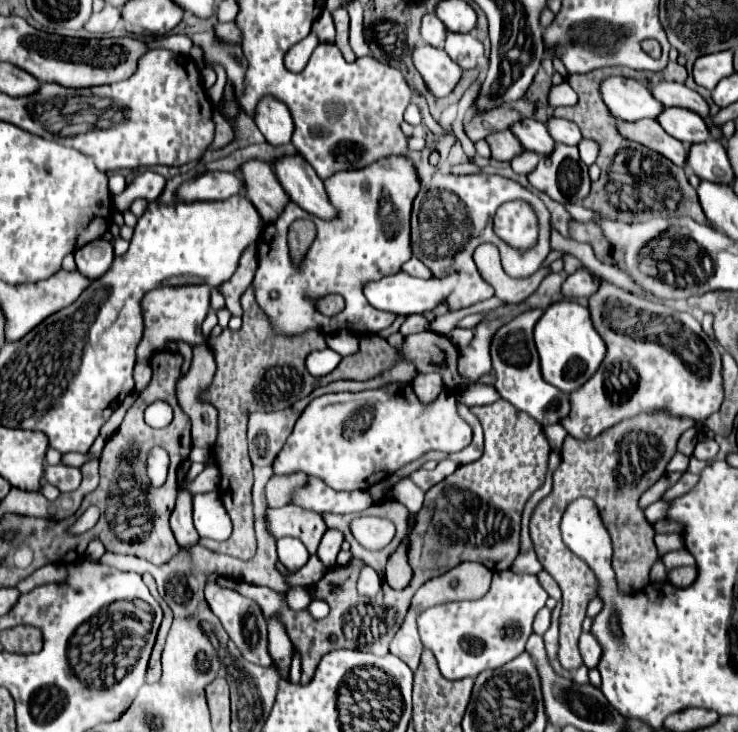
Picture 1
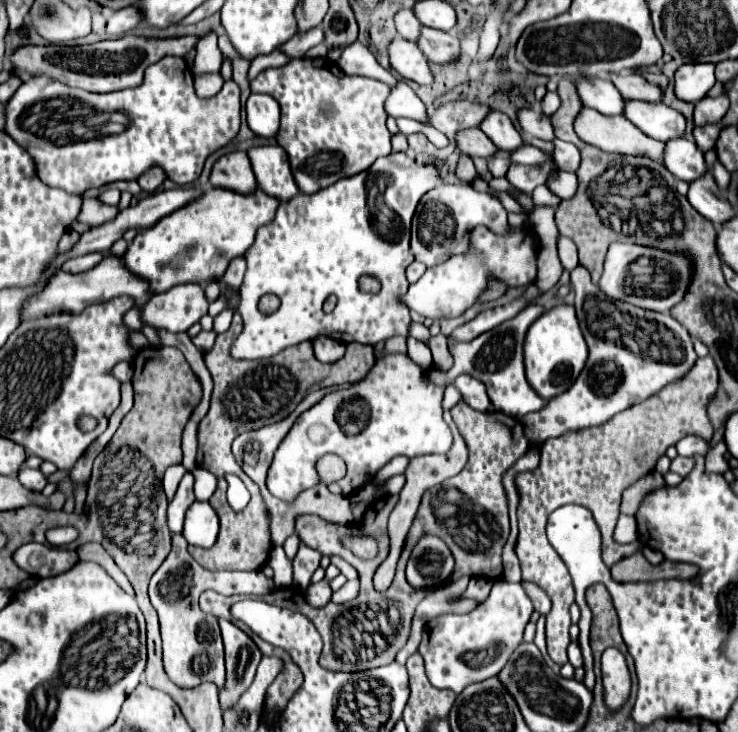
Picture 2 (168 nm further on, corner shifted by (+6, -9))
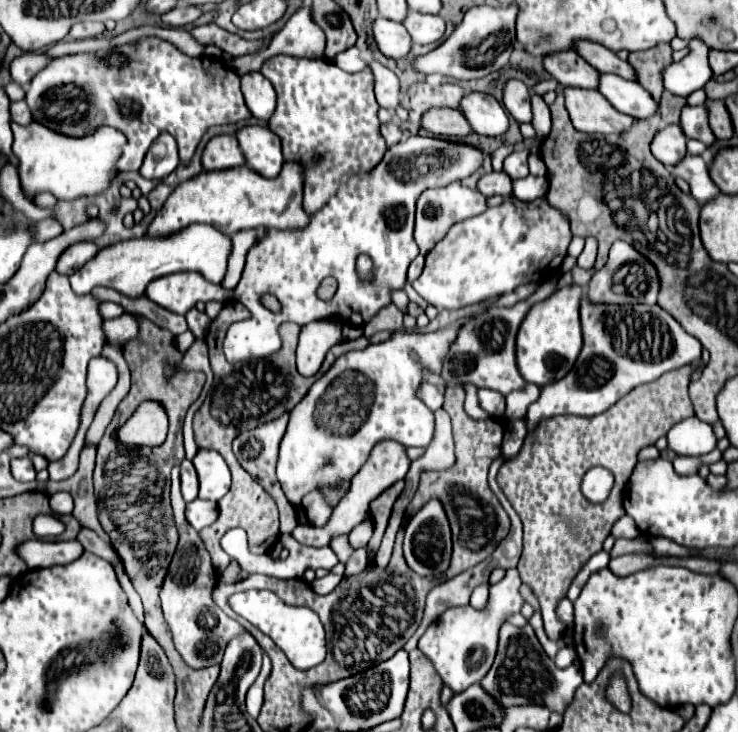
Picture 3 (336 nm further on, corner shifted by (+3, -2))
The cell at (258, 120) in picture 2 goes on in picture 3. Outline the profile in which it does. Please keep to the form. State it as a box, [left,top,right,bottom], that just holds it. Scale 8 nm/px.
[241,72,277,120]

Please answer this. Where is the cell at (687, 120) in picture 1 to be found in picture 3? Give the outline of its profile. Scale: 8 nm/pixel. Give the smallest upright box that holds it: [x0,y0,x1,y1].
[599,74,661,120]

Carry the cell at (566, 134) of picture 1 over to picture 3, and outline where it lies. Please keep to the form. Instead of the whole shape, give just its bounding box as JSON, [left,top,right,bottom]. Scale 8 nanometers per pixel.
[503,80,533,122]

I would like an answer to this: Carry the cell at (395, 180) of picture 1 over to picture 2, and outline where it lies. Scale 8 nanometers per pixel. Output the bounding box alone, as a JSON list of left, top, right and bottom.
[232,153,436,361]

